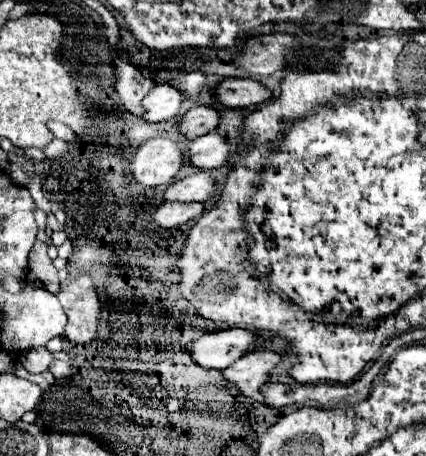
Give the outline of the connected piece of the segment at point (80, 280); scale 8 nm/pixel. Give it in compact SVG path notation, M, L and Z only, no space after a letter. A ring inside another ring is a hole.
M68 276L56 296L68 316L66 338L76 344L92 342L102 304L90 284L90 276Z

